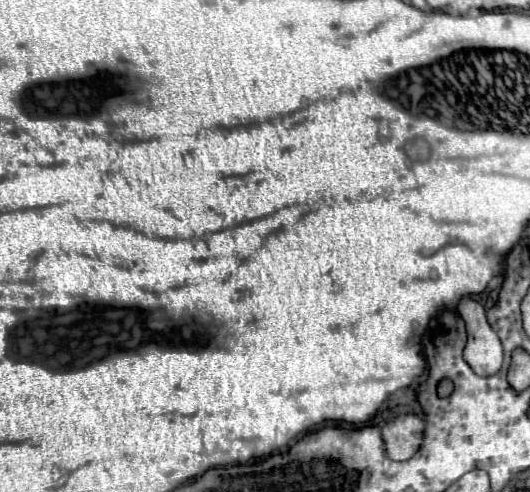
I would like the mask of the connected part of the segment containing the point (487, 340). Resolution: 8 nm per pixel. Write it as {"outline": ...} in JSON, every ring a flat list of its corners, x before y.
{"outline":[[465,296,457,304,457,314,467,326,467,346,463,350,465,362,479,376,497,374,503,364,503,348,499,336,487,322,483,306]]}

